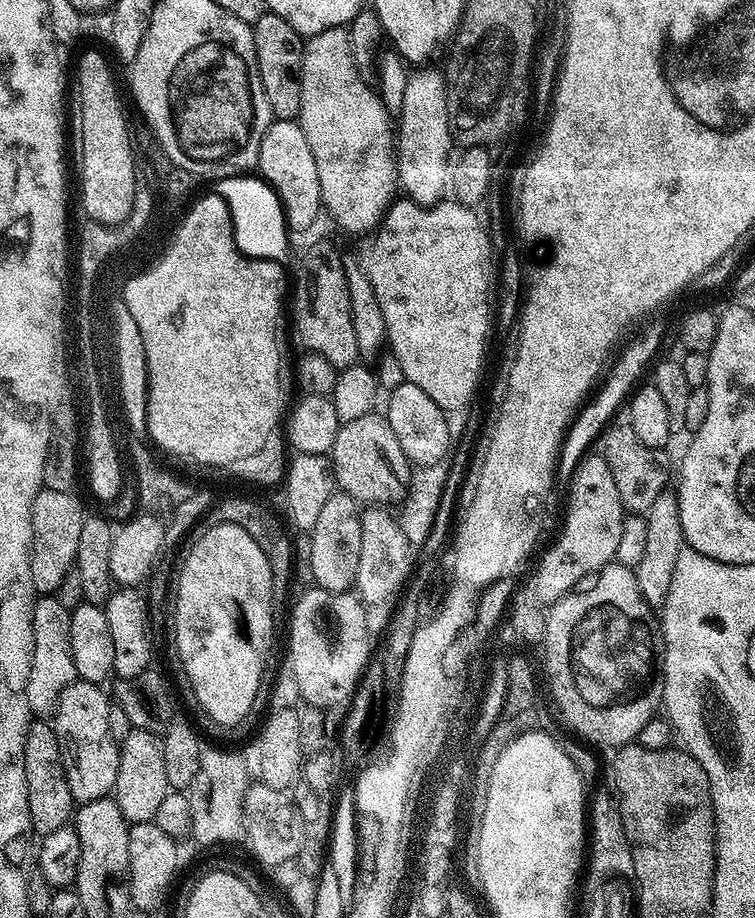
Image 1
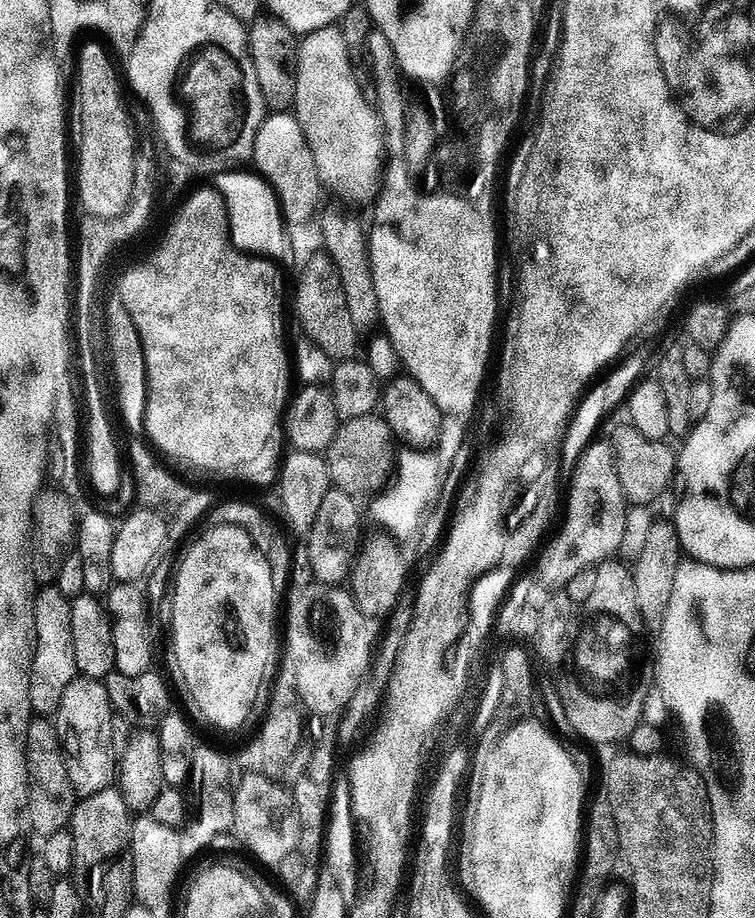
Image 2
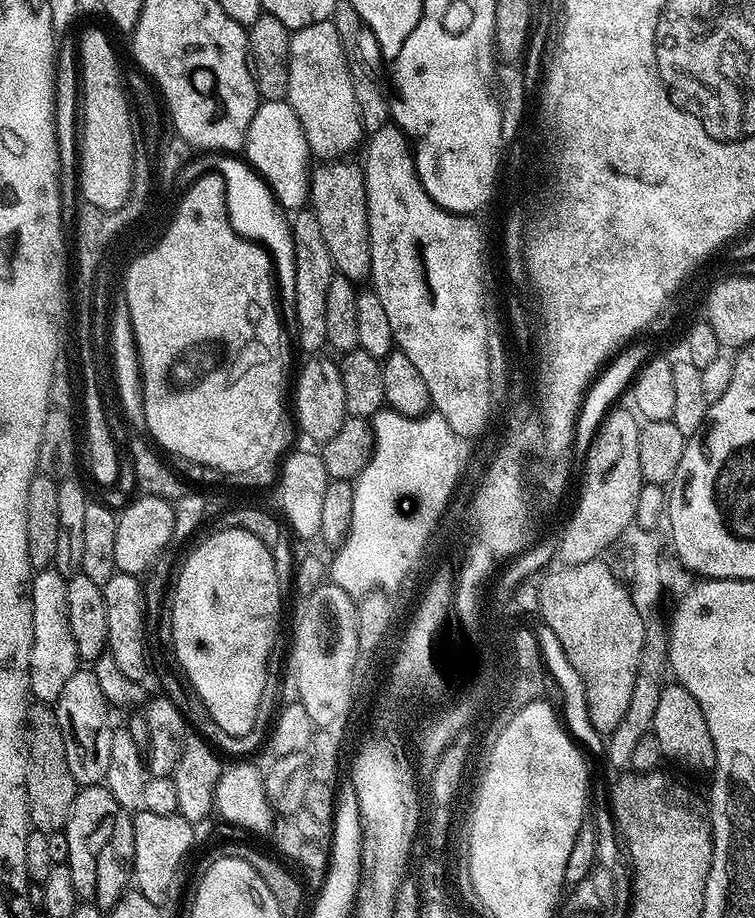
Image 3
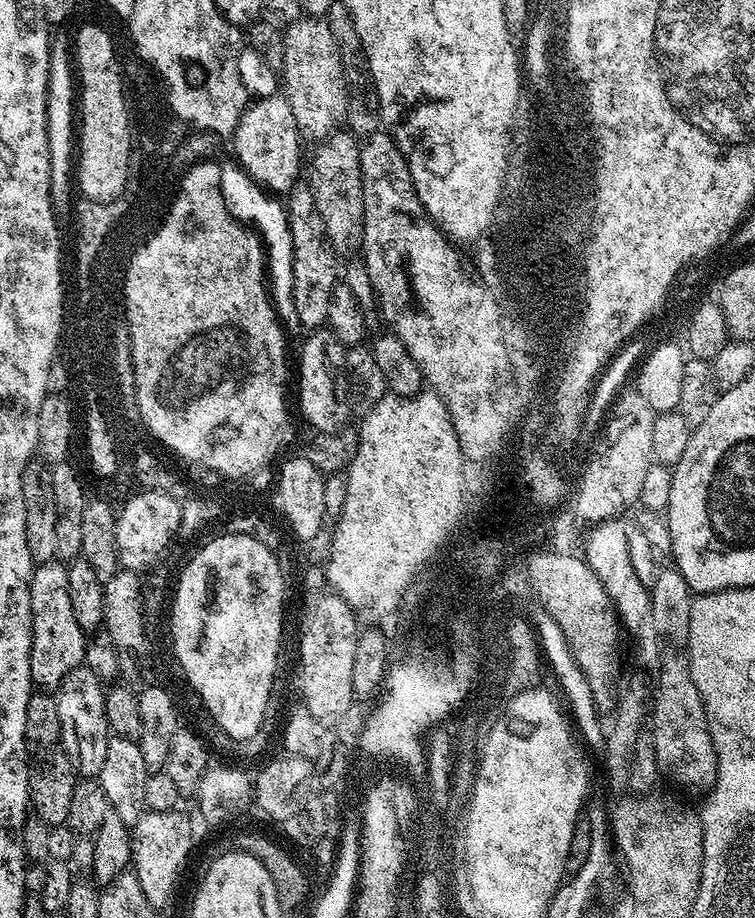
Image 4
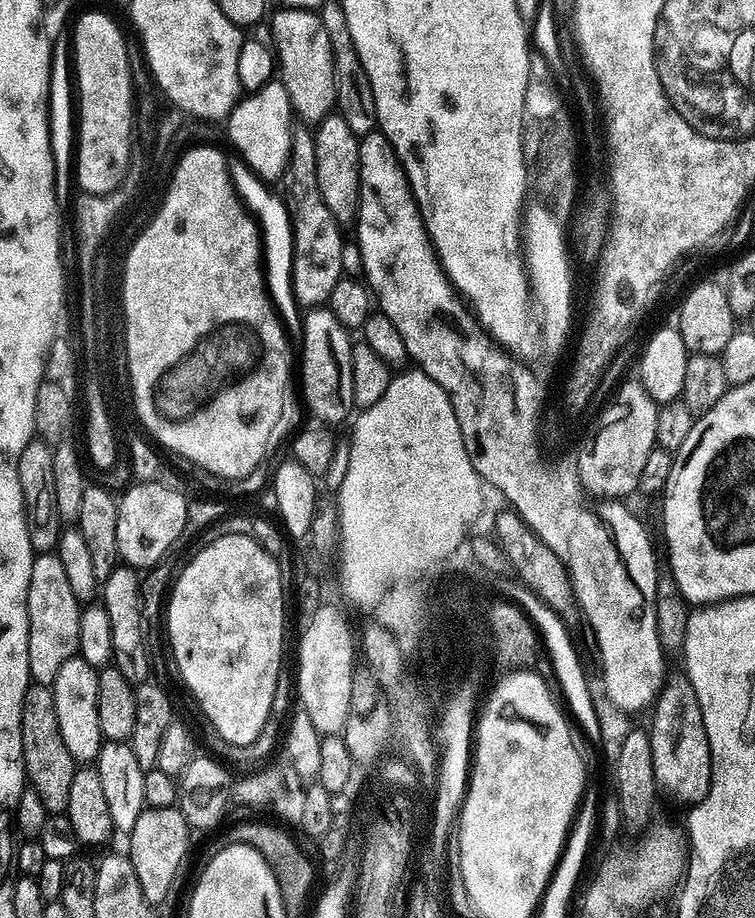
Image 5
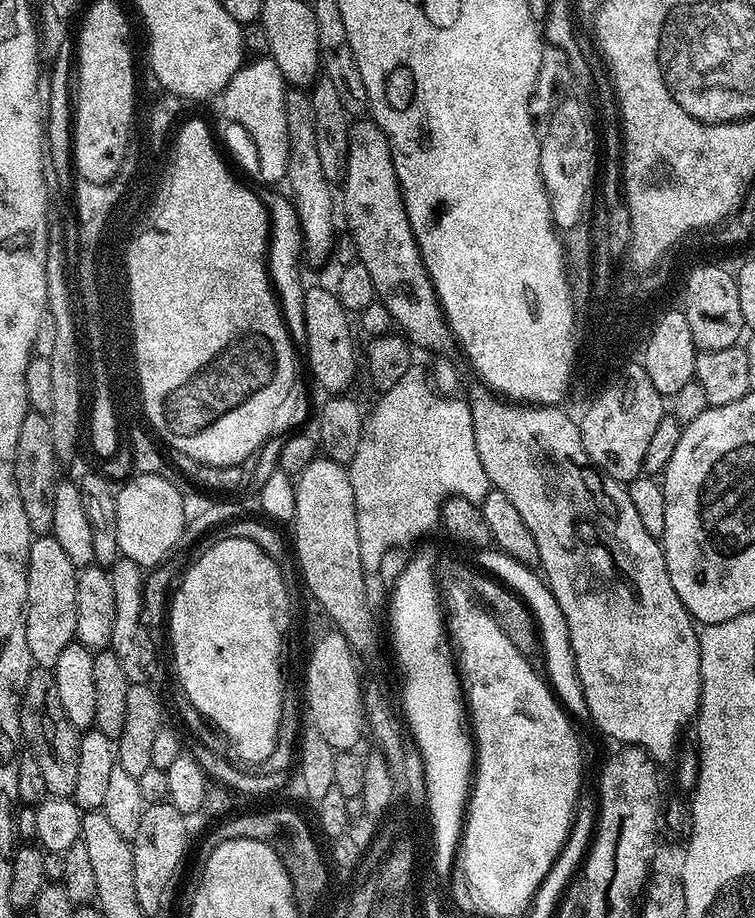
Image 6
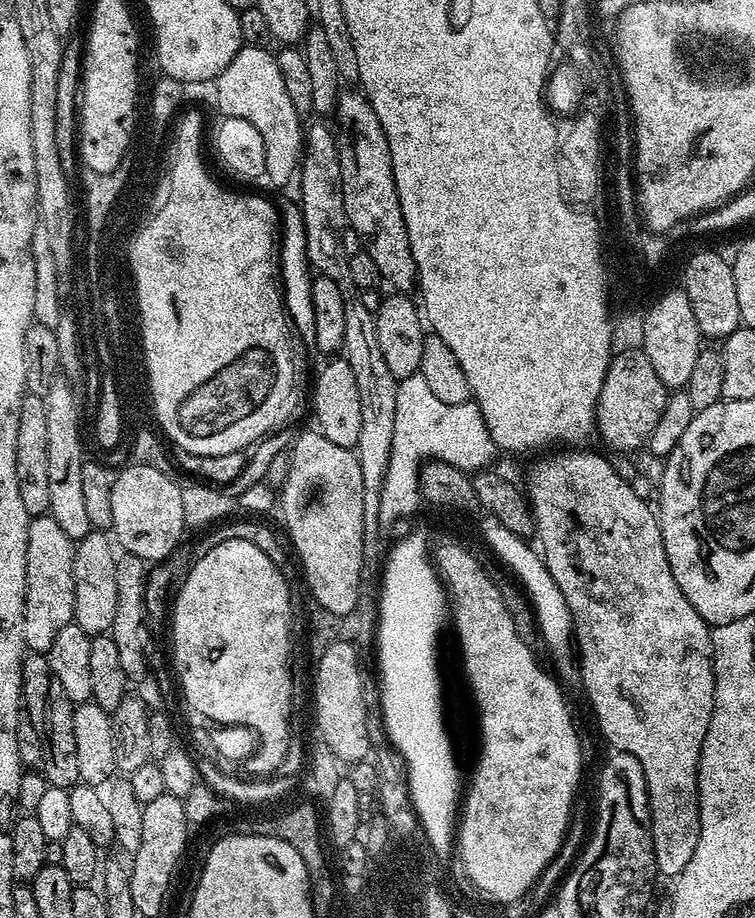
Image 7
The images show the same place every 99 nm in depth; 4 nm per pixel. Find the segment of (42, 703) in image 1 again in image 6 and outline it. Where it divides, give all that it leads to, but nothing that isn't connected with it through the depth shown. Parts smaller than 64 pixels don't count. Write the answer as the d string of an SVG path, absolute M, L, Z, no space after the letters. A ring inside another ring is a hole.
M40 534L33 539L28 555L28 602L24 605L26 622L26 646L32 655L33 665L55 669L59 655L66 646L76 640L78 626L78 569L70 562L62 545L50 534Z

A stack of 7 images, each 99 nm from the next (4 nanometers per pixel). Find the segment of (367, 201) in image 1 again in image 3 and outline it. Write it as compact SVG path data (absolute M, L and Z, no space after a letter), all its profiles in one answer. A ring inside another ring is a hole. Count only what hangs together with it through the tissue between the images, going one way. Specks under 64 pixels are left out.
M331 20L314 22L305 28L297 28L291 33L291 38L290 50L288 51L288 95L286 99L288 105L294 110L294 114L298 114L298 122L302 122L302 130L306 134L308 149L311 150L313 157L324 162L347 157L344 156L347 152L361 147L366 133L364 123L360 120L360 107L354 98L352 72L348 69L350 56L345 49L342 38Z

